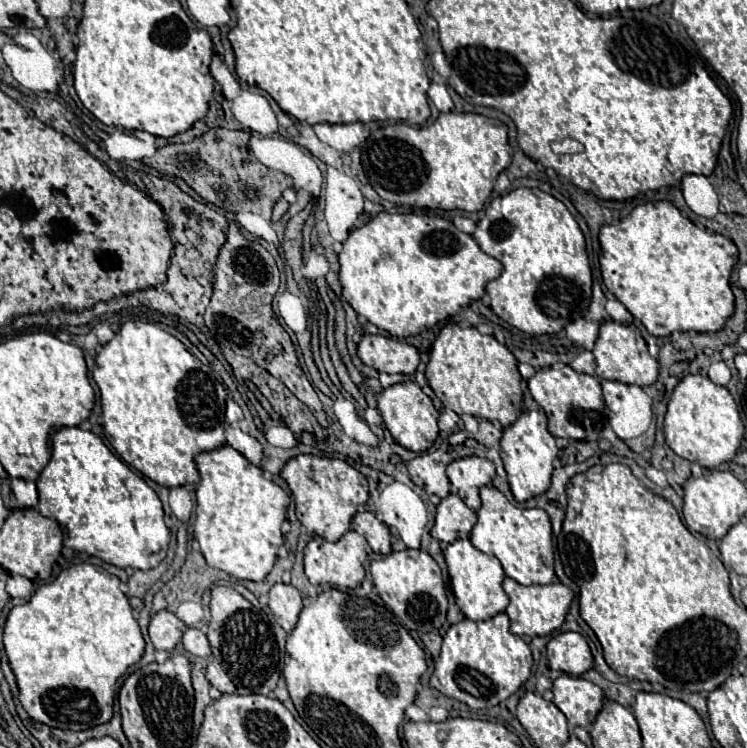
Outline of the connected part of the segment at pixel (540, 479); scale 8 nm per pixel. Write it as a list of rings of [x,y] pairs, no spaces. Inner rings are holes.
[[[525,410],[515,424],[503,430],[501,438],[501,458],[507,470],[511,492],[517,502],[527,502],[549,490],[549,480],[553,474],[553,462],[559,454],[555,438],[547,430],[547,416],[541,410]]]

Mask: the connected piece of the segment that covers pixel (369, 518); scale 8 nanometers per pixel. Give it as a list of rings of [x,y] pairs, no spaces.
[[[357,512],[351,520],[351,530],[365,536],[371,550],[377,554],[389,554],[391,552],[391,532],[389,528],[375,518],[371,512]]]

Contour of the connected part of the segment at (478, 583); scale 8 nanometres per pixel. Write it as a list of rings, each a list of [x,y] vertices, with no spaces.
[[[457,540],[457,542],[447,546],[445,560],[447,560],[447,568],[449,568],[449,576],[451,576],[451,588],[453,588],[457,606],[461,608],[461,612],[469,620],[475,620],[475,622],[489,620],[507,608],[509,598],[501,586],[505,572],[503,572],[501,562],[495,556],[477,550],[469,540]]]

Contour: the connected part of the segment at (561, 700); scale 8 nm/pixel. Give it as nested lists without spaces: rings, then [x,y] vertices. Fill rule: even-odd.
[[[559,676],[553,694],[553,704],[567,716],[569,726],[589,728],[603,706],[603,690],[579,676]]]

